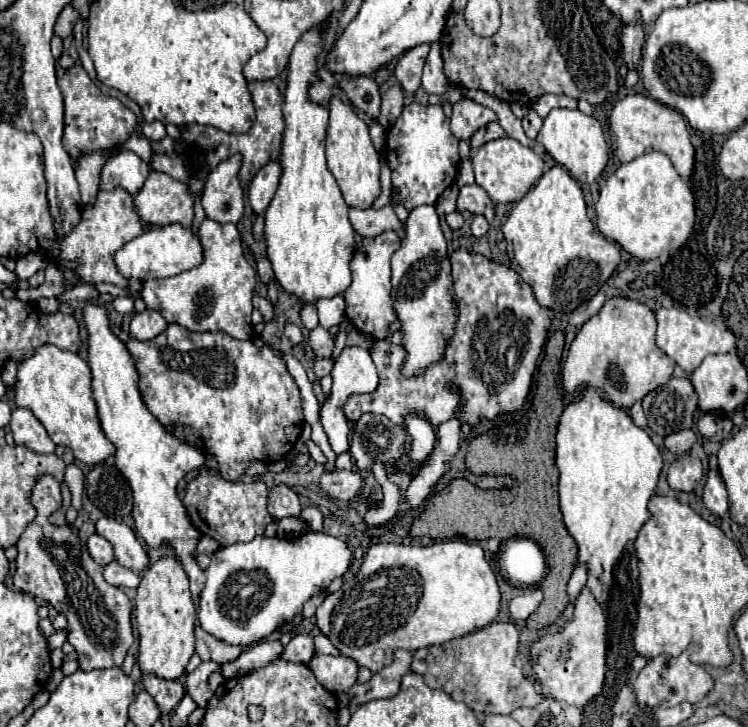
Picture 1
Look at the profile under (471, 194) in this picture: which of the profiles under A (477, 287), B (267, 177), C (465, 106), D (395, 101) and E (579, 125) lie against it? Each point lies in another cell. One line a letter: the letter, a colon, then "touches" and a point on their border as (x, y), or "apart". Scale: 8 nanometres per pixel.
A: apart
B: apart
C: apart
D: apart
E: apart

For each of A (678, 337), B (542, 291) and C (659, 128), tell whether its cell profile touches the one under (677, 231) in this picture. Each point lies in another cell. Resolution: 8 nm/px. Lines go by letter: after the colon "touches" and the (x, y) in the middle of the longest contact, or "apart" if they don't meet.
A: apart
B: touches (603, 235)
C: touches (665, 155)

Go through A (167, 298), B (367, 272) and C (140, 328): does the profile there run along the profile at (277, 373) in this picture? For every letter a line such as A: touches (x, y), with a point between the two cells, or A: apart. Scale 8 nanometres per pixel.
A: touches (211, 331)
B: apart
C: touches (148, 339)

